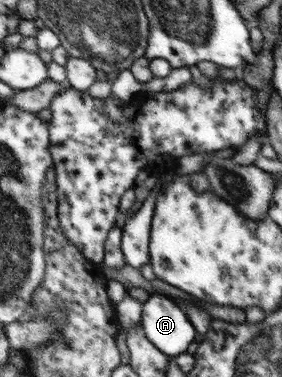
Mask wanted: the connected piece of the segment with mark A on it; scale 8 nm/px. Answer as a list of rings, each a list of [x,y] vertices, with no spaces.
[[[151,294],[143,303],[141,324],[145,337],[169,358],[187,353],[187,349],[197,336],[185,311],[163,294]]]

